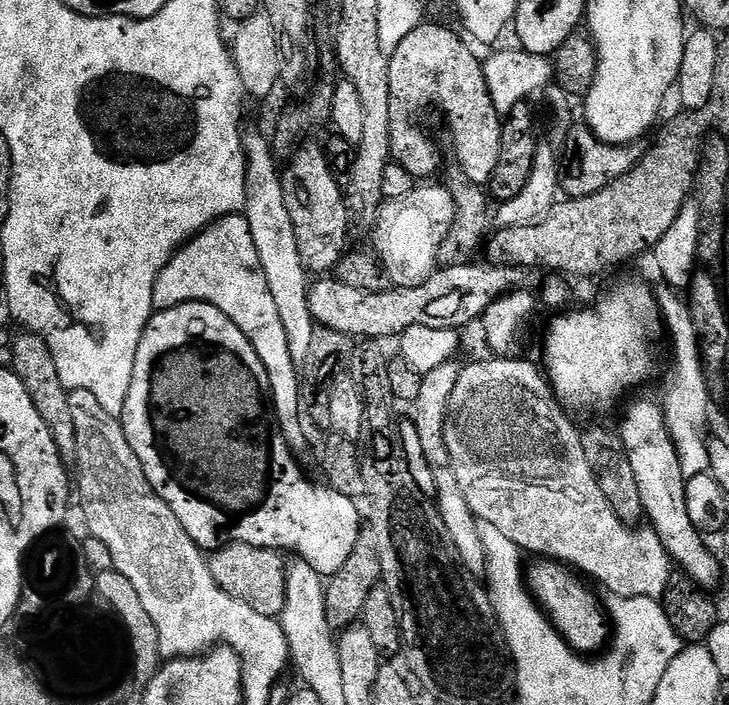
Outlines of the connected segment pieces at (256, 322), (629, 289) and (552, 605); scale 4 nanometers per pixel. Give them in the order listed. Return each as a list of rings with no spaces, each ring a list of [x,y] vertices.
[[[243,214],[223,216],[208,228],[203,228],[172,255],[162,274],[158,274],[152,299],[156,312],[189,302],[209,304],[222,310],[222,314],[226,314],[226,318],[230,318],[230,322],[234,322],[234,326],[238,326],[238,330],[250,338],[250,346],[258,350],[258,358],[262,358],[262,366],[266,366],[268,371],[270,404],[275,419],[276,416],[280,419],[279,431],[293,452],[303,453],[303,448],[308,444],[308,436],[300,425],[302,376],[297,364],[292,361],[286,329],[282,326],[282,318],[278,318],[278,305],[274,302],[274,294],[270,294],[258,250],[250,234],[248,219]]]
[[[628,280],[610,289],[593,308],[572,311],[553,315],[556,317],[548,324],[548,333],[544,336],[543,371],[565,409],[573,413],[608,412],[623,398],[624,392],[638,387],[652,372],[652,332],[662,328],[660,307],[651,287],[647,288],[640,280]]]
[[[547,558],[537,559],[535,563],[533,568],[527,569],[526,584],[544,615],[552,621],[553,628],[576,652],[599,653],[610,640],[610,621],[602,600],[583,584],[585,581],[567,564]]]

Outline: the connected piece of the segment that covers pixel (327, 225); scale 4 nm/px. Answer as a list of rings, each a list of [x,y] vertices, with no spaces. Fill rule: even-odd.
[[[305,143],[294,153],[281,175],[286,210],[294,222],[294,238],[298,238],[298,255],[309,273],[328,274],[335,269],[345,252],[349,251],[348,228],[350,221],[345,208],[343,187],[336,181],[325,149]]]

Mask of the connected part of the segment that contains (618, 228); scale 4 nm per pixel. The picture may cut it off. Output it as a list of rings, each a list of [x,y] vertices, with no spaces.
[[[664,128],[655,133],[656,141],[647,145],[644,157],[630,170],[630,174],[622,174],[610,186],[602,186],[598,194],[590,194],[586,198],[557,199],[556,205],[545,214],[536,224],[527,224],[517,228],[497,227],[487,237],[486,252],[488,248],[487,263],[505,264],[515,268],[533,270],[532,268],[549,268],[552,274],[572,276],[600,276],[644,251],[655,249],[656,244],[663,235],[670,230],[683,210],[685,204],[693,195],[695,182],[698,140],[692,137],[692,132],[684,128],[681,132],[671,132]]]

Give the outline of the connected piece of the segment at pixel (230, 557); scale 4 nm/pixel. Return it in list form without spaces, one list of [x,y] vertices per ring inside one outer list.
[[[226,544],[211,553],[208,569],[226,594],[238,598],[238,602],[246,602],[250,610],[258,610],[258,614],[279,617],[284,608],[286,598],[286,562],[279,551],[245,544]]]

